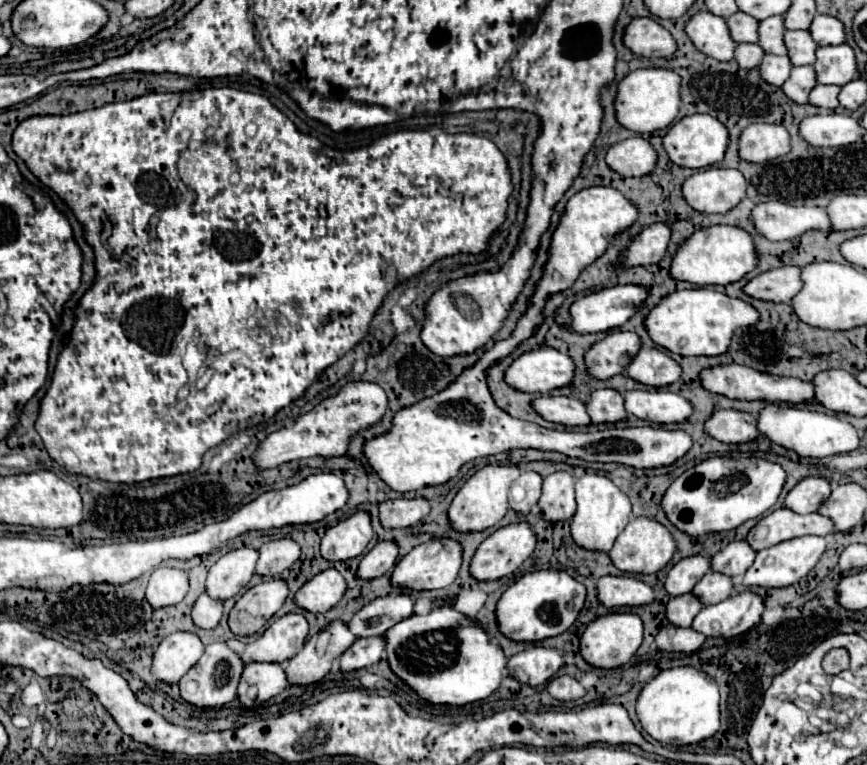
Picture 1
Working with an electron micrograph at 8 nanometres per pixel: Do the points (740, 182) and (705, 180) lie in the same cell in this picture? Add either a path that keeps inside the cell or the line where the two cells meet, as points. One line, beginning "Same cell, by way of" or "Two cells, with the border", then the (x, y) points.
Same cell, by way of (723, 183)

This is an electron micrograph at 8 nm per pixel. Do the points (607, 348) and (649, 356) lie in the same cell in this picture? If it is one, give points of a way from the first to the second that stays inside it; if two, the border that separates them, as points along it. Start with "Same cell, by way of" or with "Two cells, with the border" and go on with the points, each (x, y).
Two cells, with the border (625, 375), (625, 370), (630, 366), (630, 363), (633, 362), (633, 358), (636, 357), (636, 355), (641, 351), (642, 346)

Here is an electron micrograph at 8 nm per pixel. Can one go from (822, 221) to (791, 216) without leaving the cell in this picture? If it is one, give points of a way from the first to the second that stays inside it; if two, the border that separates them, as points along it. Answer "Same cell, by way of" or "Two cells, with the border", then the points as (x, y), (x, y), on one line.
Same cell, by way of (807, 220)

